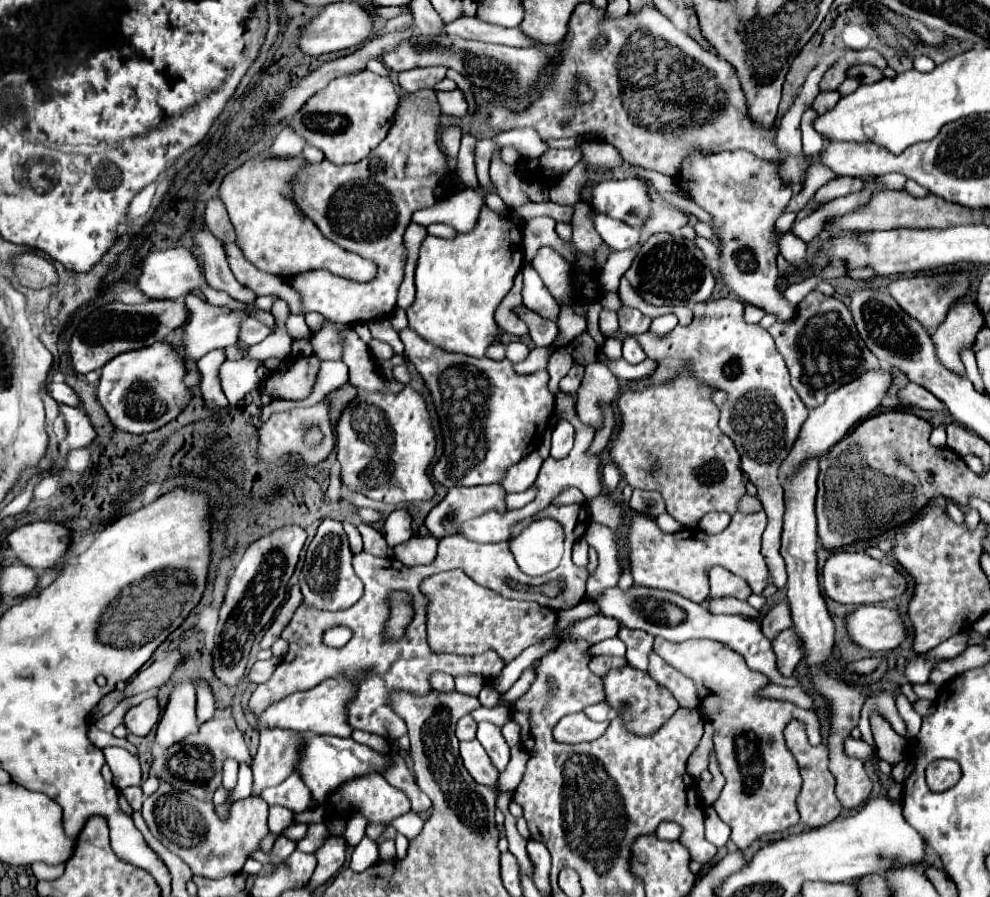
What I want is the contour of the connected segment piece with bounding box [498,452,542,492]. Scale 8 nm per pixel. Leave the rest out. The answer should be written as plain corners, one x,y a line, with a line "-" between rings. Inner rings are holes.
538,452
528,454
524,460
520,460
518,464
510,466
506,470
504,480
500,480
498,484
506,490
506,492
524,492
526,488
530,488
536,480
536,474
542,466
542,460
538,456

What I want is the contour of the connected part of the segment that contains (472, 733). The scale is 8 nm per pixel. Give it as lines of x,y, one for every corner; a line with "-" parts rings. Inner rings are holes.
470,716
460,718
458,726
456,726
456,736
458,736
458,740
474,740
476,738
476,722

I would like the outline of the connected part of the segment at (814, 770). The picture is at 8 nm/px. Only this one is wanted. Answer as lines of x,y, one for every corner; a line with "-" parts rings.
792,720
786,730
784,730
784,738
786,744
790,748
790,752
796,756
798,766
800,766
800,774
802,774
802,790
798,796
798,812
800,812
800,822
806,824
808,828
818,828
824,824
830,824
832,820
838,818
838,814
842,812
842,804
838,802
836,794
834,794
834,776
828,770
828,748
826,744
822,746
810,746
806,740
806,732
804,732
804,724
798,720

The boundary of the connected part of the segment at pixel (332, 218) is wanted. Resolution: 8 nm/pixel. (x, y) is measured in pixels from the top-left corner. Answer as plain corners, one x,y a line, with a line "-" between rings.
420,90
416,94
408,94
400,100
396,120
388,132
388,136
380,142
380,146
366,156
364,160
356,164
336,166
330,160
322,160
318,164
304,164
298,174
292,178
292,194
294,202
300,206
300,210
310,216
310,220
320,228
320,232
336,242
340,248
348,252
356,252
362,258
374,260
378,266
378,274
374,280
370,280
370,292
362,292
359,285
367,283
356,283
354,280
342,280
330,272
304,272
298,274
292,280
292,288
300,294
301,313
319,312
330,322
338,324
354,324
354,322
368,322
376,318
390,316
396,308
396,290
402,282
404,264
406,264
406,248
402,242
404,230
410,224
410,216
416,210
428,208
436,202
436,198
442,198
444,188
444,176
448,176
446,158
438,146
438,118
440,108
436,102
434,90

